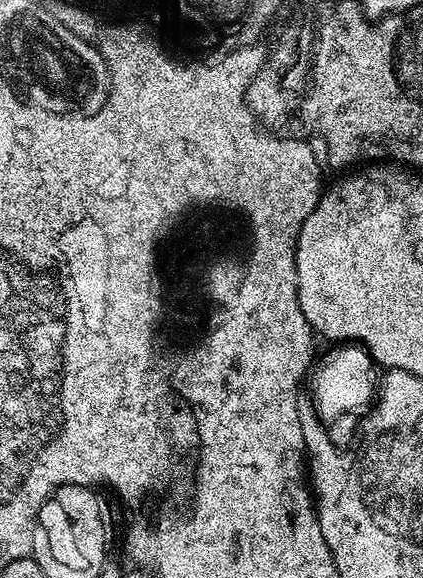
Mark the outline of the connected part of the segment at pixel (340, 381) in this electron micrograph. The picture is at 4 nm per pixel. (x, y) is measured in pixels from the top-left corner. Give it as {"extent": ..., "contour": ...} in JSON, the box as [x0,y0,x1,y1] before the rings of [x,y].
{"extent":[311,341,379,425],"contour":[[[352,341],[330,347],[333,348],[322,359],[320,356],[316,360],[311,371],[313,407],[317,411],[317,418],[326,425],[332,425],[336,419],[341,419],[344,415],[353,415],[361,410],[364,412],[374,402],[375,392],[379,387],[378,364],[374,363],[372,355],[364,347]]]}

